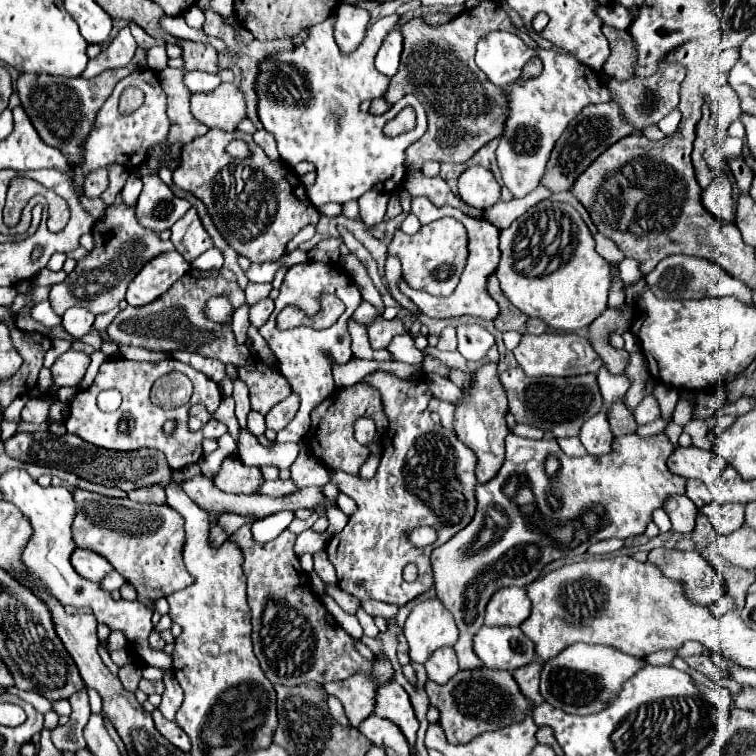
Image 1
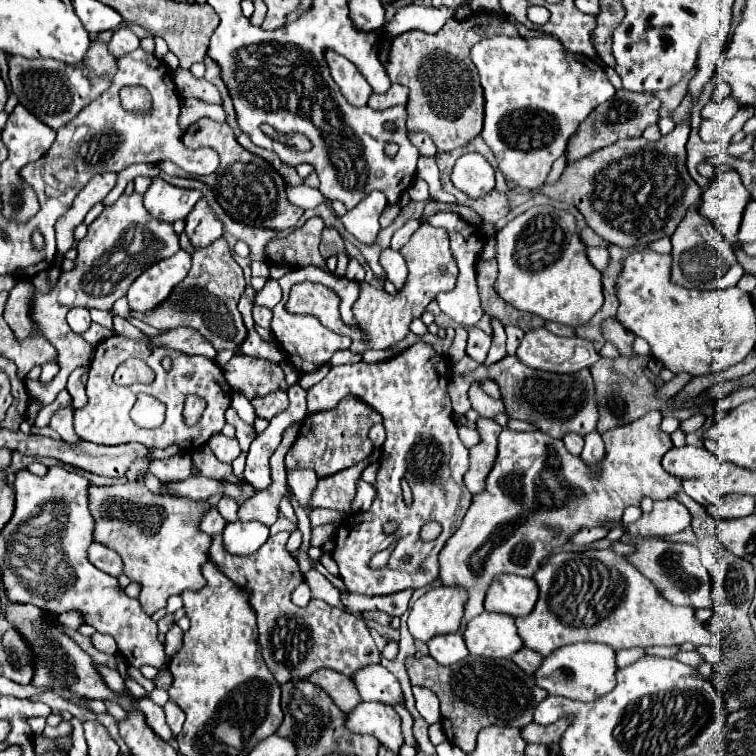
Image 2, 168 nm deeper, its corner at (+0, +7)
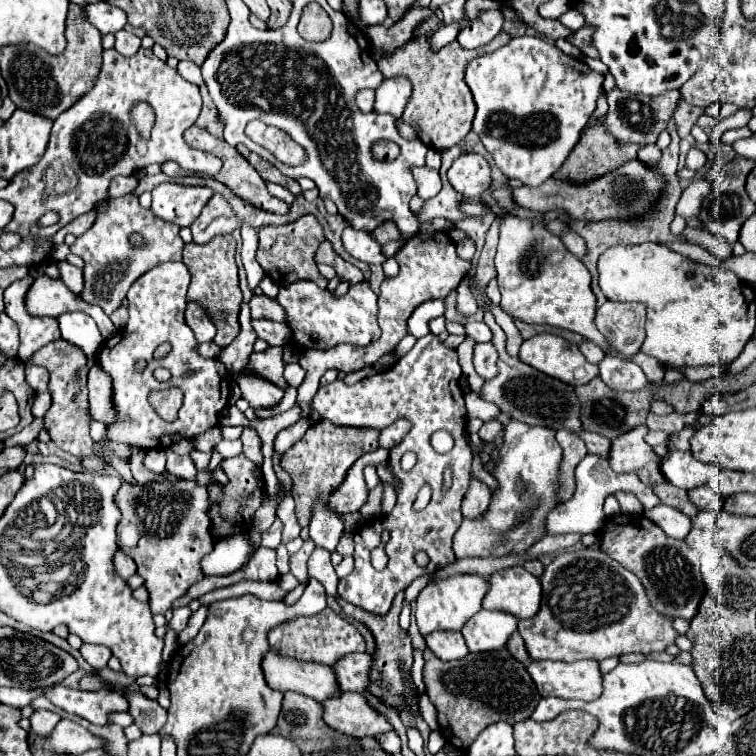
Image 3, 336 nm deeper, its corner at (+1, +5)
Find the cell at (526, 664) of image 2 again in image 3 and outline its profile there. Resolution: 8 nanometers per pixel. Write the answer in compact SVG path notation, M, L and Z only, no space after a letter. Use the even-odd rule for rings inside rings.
M518 631L512 633L512 639L508 639L506 649L508 649L508 651L512 653L512 657L516 657L520 663L528 663L528 661L530 661L530 657L528 657L528 653L526 653L526 647L524 647L524 641L522 641L522 637L520 637Z

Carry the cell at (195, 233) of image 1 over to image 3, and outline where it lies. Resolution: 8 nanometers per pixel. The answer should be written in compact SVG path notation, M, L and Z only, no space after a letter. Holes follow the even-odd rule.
M214 195L202 209L200 217L192 223L194 243L208 243L216 235L232 233L238 227L238 219L230 203L222 195Z

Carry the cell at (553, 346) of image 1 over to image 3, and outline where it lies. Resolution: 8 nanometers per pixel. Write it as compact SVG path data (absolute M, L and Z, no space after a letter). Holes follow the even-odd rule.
M540 333L524 341L518 357L530 367L574 387L600 375L598 367L590 365L576 345L552 333Z

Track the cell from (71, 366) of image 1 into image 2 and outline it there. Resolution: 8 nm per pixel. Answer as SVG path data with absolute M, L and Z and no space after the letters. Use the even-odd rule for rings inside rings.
M139 193L121 195L111 207L105 207L103 213L89 225L87 237L77 243L77 259L73 271L61 273L51 293L35 293L33 301L33 321L37 333L45 335L51 345L57 349L59 373L49 383L25 379L25 387L31 399L39 399L43 405L55 401L59 391L65 389L67 377L73 369L89 365L93 357L93 345L86 342L81 335L75 334L66 321L67 311L73 307L101 309L111 311L113 303L127 295L129 285L153 263L171 257L179 251L179 235L175 235L169 223L157 223L147 209L143 207L143 197Z

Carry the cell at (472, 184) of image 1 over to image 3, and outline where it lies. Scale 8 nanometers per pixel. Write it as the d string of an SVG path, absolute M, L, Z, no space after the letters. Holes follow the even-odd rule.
M476 153L460 155L448 169L448 181L464 197L478 199L484 191L488 191L492 183L490 165L482 155Z

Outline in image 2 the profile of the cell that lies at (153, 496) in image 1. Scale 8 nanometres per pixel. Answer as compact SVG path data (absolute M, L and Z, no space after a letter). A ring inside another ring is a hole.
M179 453L171 459L153 461L145 475L155 475L159 481L183 481L191 475L191 457L185 453Z

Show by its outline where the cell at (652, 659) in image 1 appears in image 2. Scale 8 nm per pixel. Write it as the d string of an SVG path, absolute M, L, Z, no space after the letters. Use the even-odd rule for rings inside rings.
M635 647L635 649L621 649L617 651L617 665L619 667L625 667L629 663L635 663L637 659L641 659L645 655L645 651L641 647Z

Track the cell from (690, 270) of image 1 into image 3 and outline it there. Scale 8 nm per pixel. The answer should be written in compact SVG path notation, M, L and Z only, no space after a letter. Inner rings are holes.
M698 179L694 181L680 197L678 205L676 205L676 213L682 215L686 219L686 223L690 227L700 227L700 221L698 221L698 211L700 211L700 201L710 193L710 183L704 181L704 179Z

